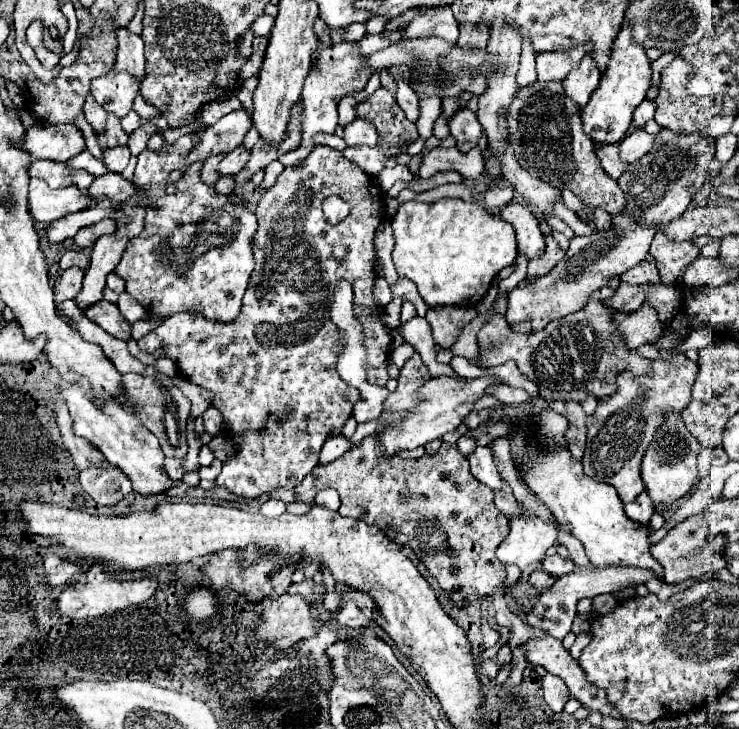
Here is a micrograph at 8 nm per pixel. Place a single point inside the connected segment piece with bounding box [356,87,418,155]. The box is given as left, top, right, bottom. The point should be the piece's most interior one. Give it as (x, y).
(381, 109)

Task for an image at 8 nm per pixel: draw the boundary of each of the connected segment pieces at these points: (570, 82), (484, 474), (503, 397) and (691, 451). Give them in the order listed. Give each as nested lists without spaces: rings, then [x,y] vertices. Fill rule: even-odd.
[[[586,55],[560,83],[564,87],[564,93],[582,109],[588,103],[590,95],[600,85],[600,71],[592,57]]]
[[[478,447],[472,455],[470,455],[470,469],[472,469],[472,475],[488,485],[492,491],[502,491],[502,483],[504,479],[500,477],[498,469],[496,469],[496,463],[494,463],[494,457],[492,457],[492,451],[488,447]]]
[[[490,385],[486,389],[486,395],[494,395],[498,401],[506,403],[506,405],[518,405],[522,401],[528,401],[530,395],[524,391],[524,389],[514,389],[514,387],[508,387],[508,385]]]
[[[676,411],[666,413],[664,423],[656,431],[650,447],[646,449],[646,455],[642,459],[642,469],[640,469],[644,487],[646,487],[648,495],[652,497],[652,501],[674,503],[676,499],[680,499],[682,495],[686,495],[692,489],[692,485],[700,477],[700,473],[698,473],[698,451],[700,451],[700,443],[686,429],[682,413],[676,413]]]

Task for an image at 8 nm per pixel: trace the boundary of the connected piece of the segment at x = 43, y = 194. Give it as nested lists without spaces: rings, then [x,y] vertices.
[[[30,179],[28,209],[36,223],[48,225],[64,215],[86,209],[92,203],[94,201],[86,193],[80,193],[76,185],[68,185],[64,189],[54,191],[44,179]]]

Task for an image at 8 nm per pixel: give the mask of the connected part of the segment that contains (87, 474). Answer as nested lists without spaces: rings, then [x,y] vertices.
[[[90,467],[80,473],[82,489],[100,505],[114,505],[132,491],[130,479],[118,469]]]

